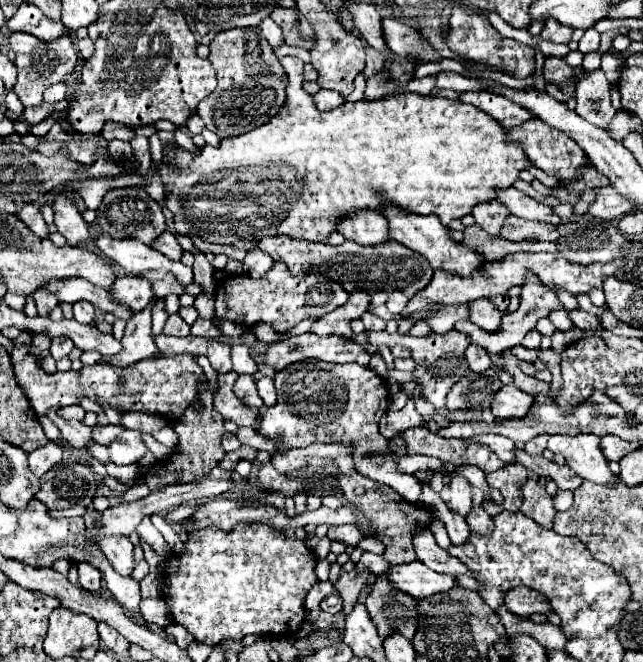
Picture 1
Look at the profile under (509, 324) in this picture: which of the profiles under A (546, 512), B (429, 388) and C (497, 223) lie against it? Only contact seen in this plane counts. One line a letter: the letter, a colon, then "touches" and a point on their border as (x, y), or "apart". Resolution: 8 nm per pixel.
A: apart
B: touches (464, 333)
C: apart

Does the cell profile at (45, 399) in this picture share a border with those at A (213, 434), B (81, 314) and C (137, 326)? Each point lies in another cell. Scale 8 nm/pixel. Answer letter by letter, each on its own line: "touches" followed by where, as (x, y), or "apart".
A: touches (193, 406)
B: apart
C: touches (129, 365)

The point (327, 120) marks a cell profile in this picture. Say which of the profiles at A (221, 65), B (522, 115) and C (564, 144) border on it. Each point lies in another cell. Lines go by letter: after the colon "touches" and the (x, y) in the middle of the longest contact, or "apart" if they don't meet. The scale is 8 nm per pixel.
A: touches (278, 110)
B: touches (485, 112)
C: touches (521, 146)

